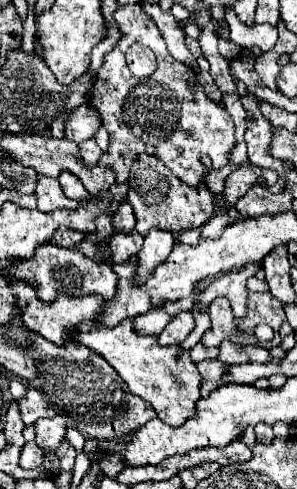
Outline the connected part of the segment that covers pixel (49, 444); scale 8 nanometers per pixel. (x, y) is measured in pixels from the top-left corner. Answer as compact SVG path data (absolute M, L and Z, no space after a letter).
M54 416L54 418L40 418L34 424L34 428L36 428L36 444L46 452L54 452L64 440L68 426L62 416Z

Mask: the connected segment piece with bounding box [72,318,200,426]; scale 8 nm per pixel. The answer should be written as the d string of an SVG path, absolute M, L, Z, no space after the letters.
M126 318L114 328L100 328L100 330L88 330L84 334L72 334L72 342L84 344L92 348L92 352L100 354L106 358L106 362L120 374L120 378L128 384L130 392L134 396L140 396L142 400L150 402L158 414L158 418L170 426L180 426L184 424L192 414L196 400L200 398L200 374L196 370L196 364L190 360L188 352L180 350L180 360L178 360L178 346L160 346L156 336L140 336L134 332L134 318Z

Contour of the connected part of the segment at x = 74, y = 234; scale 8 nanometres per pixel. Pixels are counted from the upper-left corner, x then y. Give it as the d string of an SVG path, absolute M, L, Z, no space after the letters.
M58 230L56 236L54 236L54 244L62 246L62 248L76 248L80 242L84 240L84 234L78 232L78 230Z

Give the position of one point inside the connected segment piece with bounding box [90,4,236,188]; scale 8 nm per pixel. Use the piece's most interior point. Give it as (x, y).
(163, 115)

